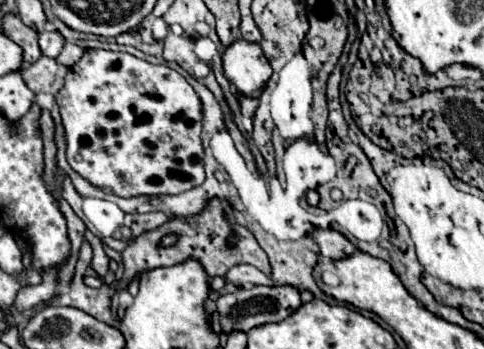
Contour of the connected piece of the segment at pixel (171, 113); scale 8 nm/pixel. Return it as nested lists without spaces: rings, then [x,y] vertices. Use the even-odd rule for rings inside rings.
[[[85,50],[81,60],[69,68],[65,76],[63,88],[55,96],[59,108],[61,108],[61,118],[63,118],[63,128],[65,128],[65,138],[67,138],[67,162],[75,172],[79,172],[85,180],[89,180],[93,186],[103,188],[109,186],[113,192],[121,198],[133,198],[133,196],[161,196],[161,194],[181,194],[185,190],[191,190],[205,180],[205,170],[203,170],[203,148],[201,148],[201,102],[195,94],[195,90],[189,86],[189,82],[169,66],[155,66],[145,60],[139,60],[127,52],[111,52],[111,50]]]

